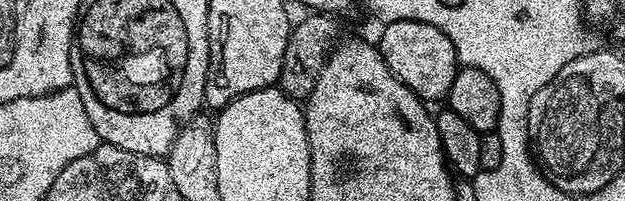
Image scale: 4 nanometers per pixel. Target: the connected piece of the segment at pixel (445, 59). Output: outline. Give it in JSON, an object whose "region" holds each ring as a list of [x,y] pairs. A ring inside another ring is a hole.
{"region":[[[389,21],[382,26],[383,34],[377,40],[377,48],[385,59],[392,75],[424,103],[442,102],[461,66],[449,35],[429,27],[429,23],[416,21]]]}

